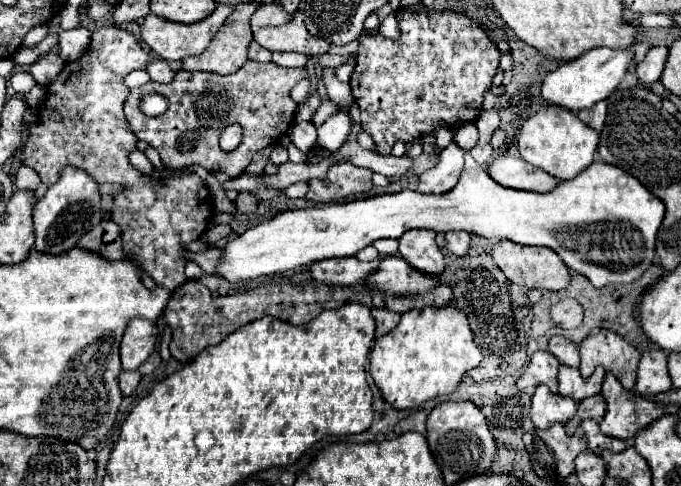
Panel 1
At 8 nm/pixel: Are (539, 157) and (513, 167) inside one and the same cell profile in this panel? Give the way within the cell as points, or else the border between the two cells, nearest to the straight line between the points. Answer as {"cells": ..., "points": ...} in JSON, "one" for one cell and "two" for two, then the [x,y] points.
{"cells":"two","points":[[520,157],[535,166],[535,168],[544,170],[547,174],[551,174],[552,177],[558,178],[560,181]]}

